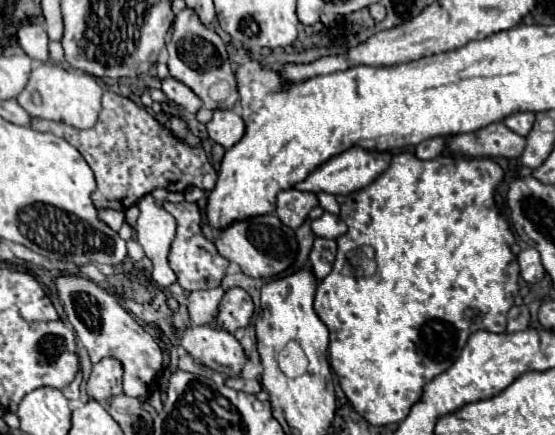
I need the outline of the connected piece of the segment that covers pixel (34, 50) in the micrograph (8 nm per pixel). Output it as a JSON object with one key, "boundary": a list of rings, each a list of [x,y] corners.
{"boundary":[[[21,24],[17,30],[19,46],[27,52],[29,58],[47,62],[49,60],[49,50],[47,50],[47,32],[41,24]]]}

